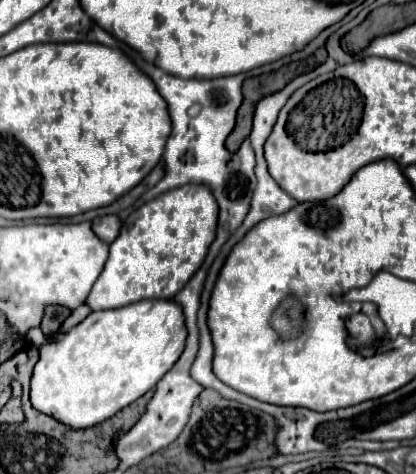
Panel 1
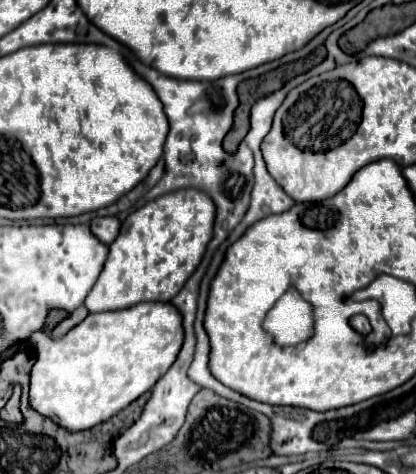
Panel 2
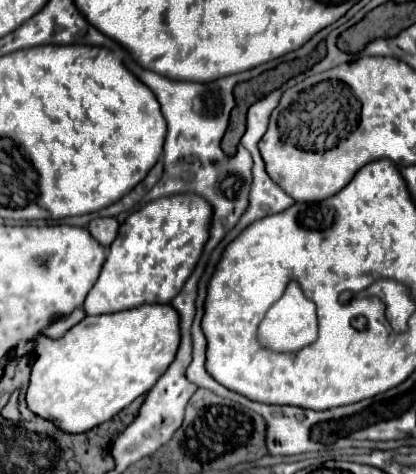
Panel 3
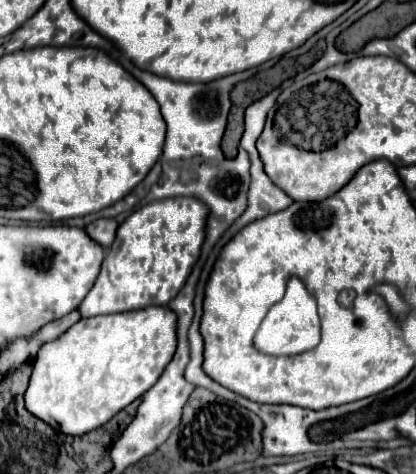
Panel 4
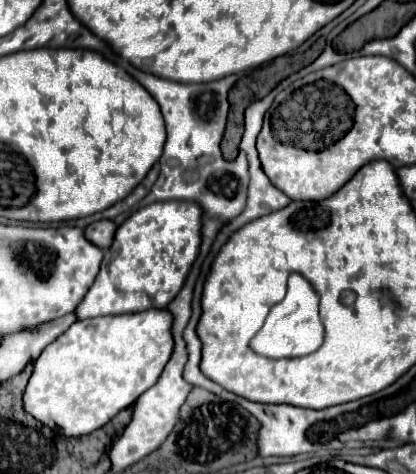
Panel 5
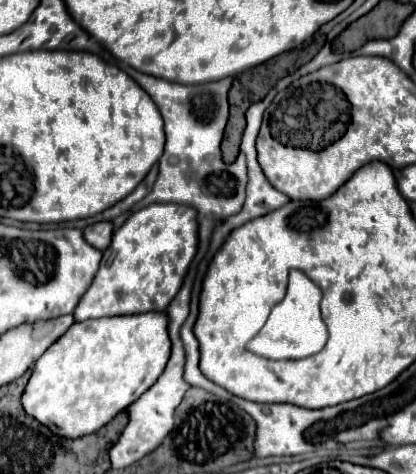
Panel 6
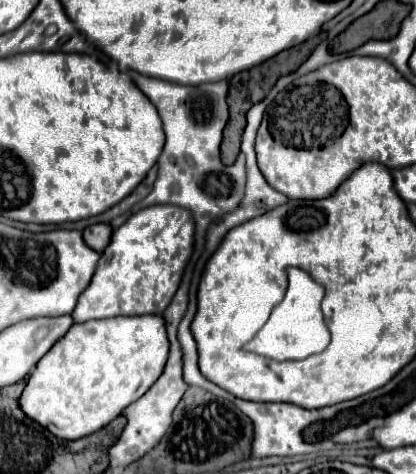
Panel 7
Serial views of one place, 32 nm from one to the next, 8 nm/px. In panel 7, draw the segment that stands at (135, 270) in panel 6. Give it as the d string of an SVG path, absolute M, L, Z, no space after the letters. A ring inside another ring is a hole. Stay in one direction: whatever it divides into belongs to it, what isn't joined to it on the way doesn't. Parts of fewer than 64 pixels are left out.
M154 204L132 214L118 230L114 230L112 242L102 252L96 274L72 312L74 322L158 314L158 296L162 314L180 286L192 250L194 218L190 210L172 204Z

